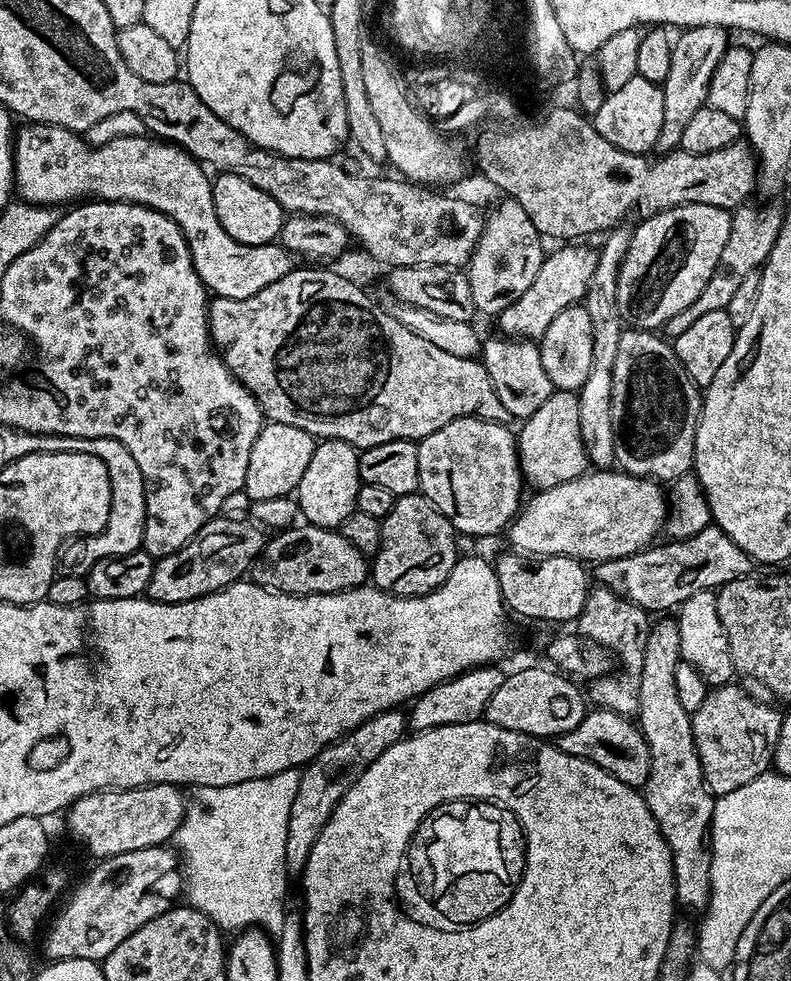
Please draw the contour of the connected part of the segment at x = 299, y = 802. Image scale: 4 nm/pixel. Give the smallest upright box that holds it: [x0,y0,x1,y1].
[286,710,406,874]

